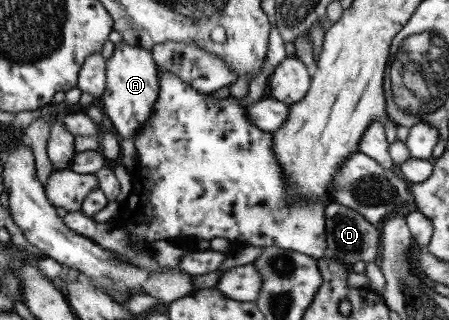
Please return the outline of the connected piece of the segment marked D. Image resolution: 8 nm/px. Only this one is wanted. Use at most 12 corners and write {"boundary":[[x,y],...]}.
{"boundary":[[324,207],[326,248],[343,264],[375,262],[379,230],[360,213]]}

